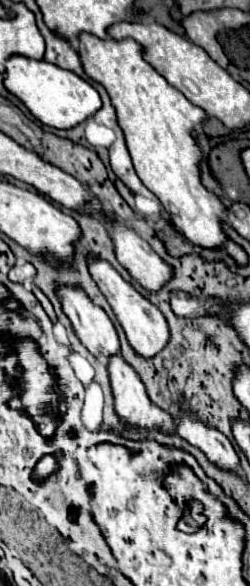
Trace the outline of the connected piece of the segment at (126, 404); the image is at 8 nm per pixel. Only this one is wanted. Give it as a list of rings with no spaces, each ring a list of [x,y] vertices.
[[[121,353],[109,357],[109,379],[115,397],[115,411],[127,425],[137,427],[157,427],[165,433],[175,431],[175,421],[169,413],[151,403],[145,393],[145,385],[135,373],[135,369],[123,359]]]

